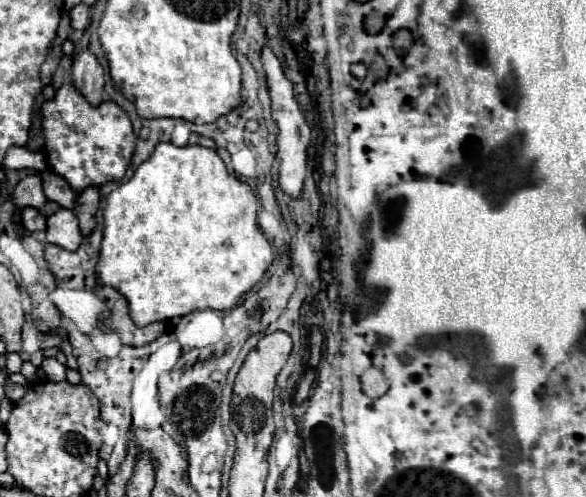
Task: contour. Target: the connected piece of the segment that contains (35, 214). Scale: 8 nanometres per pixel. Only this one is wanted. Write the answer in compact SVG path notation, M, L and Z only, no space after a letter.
M27 206L21 210L21 220L23 220L23 226L25 230L29 232L39 232L39 230L45 230L45 216L39 214L39 210Z

